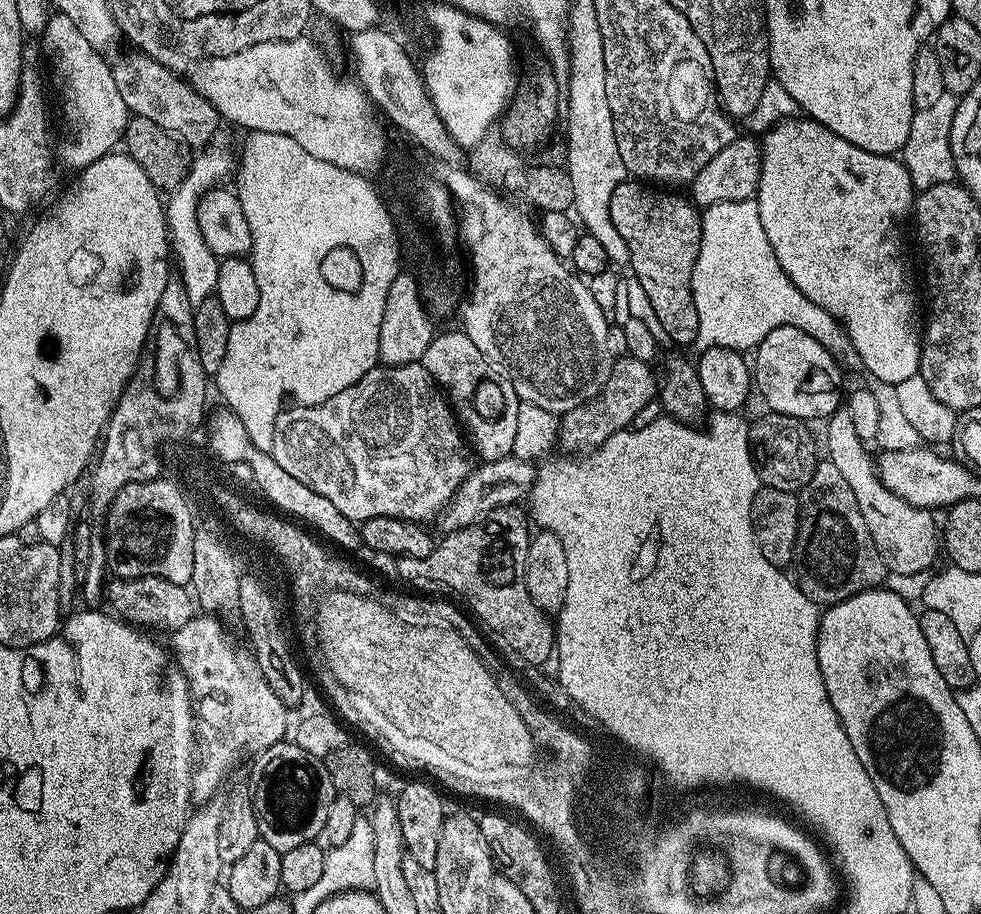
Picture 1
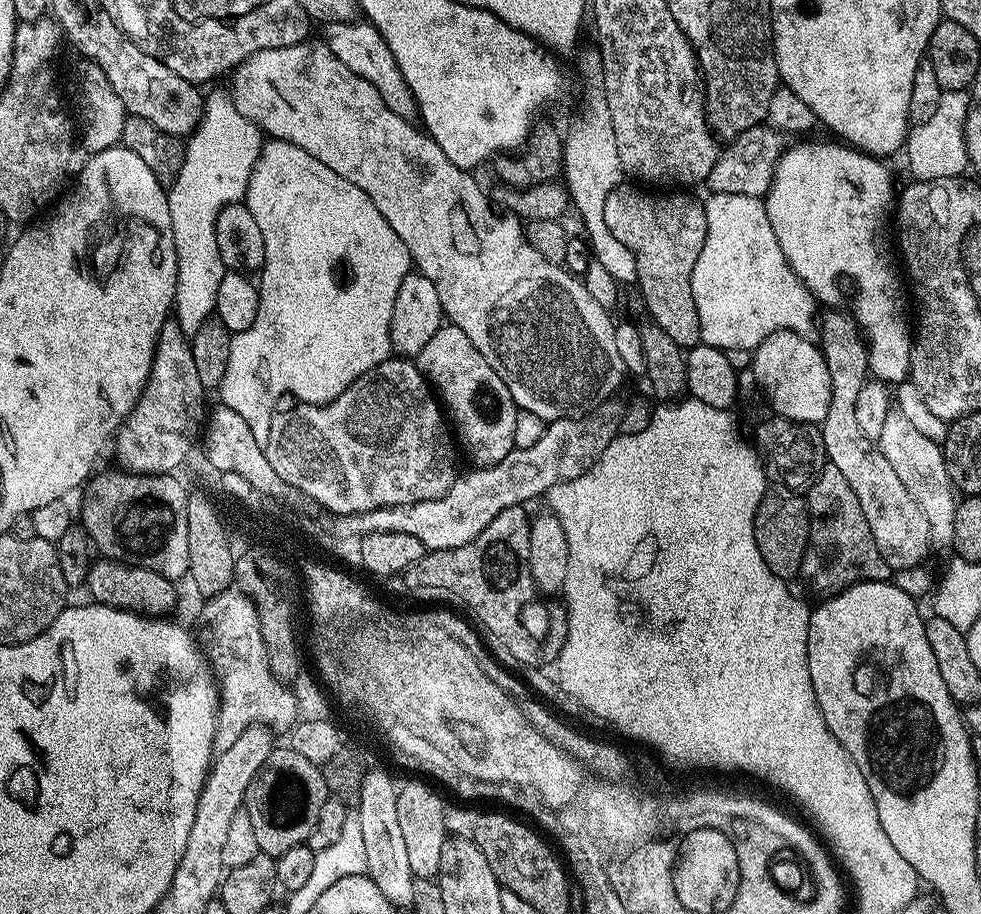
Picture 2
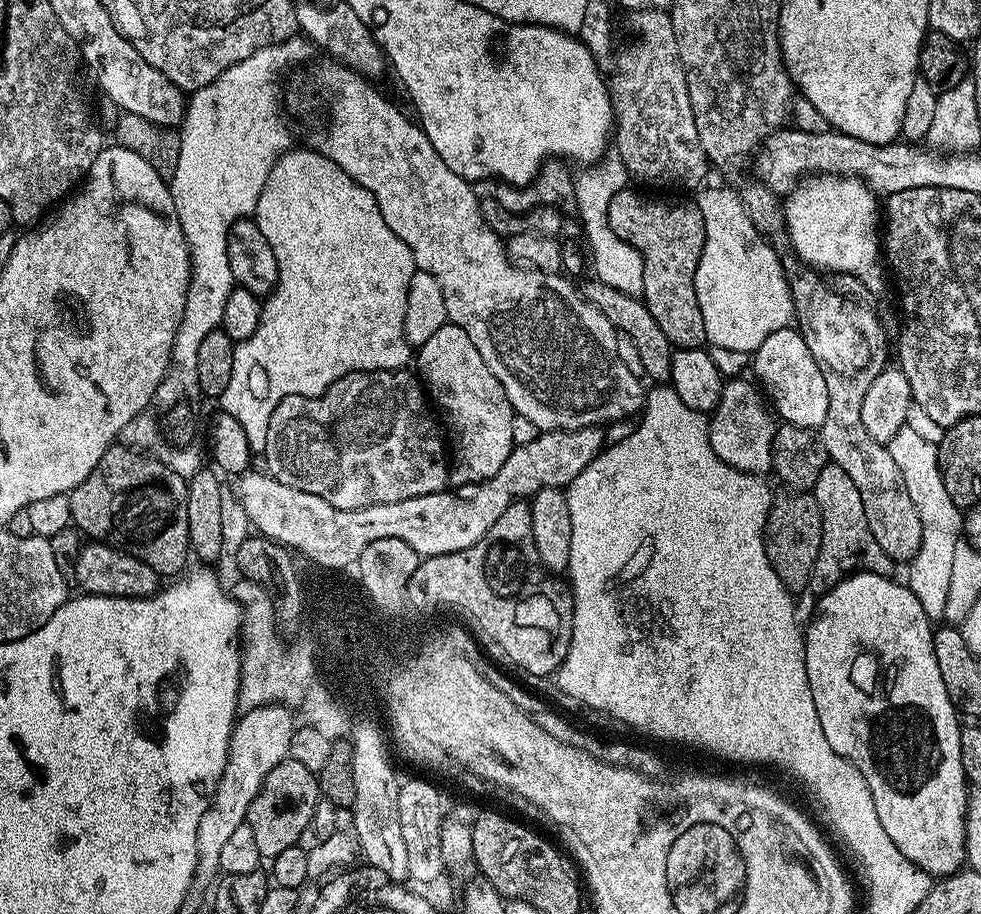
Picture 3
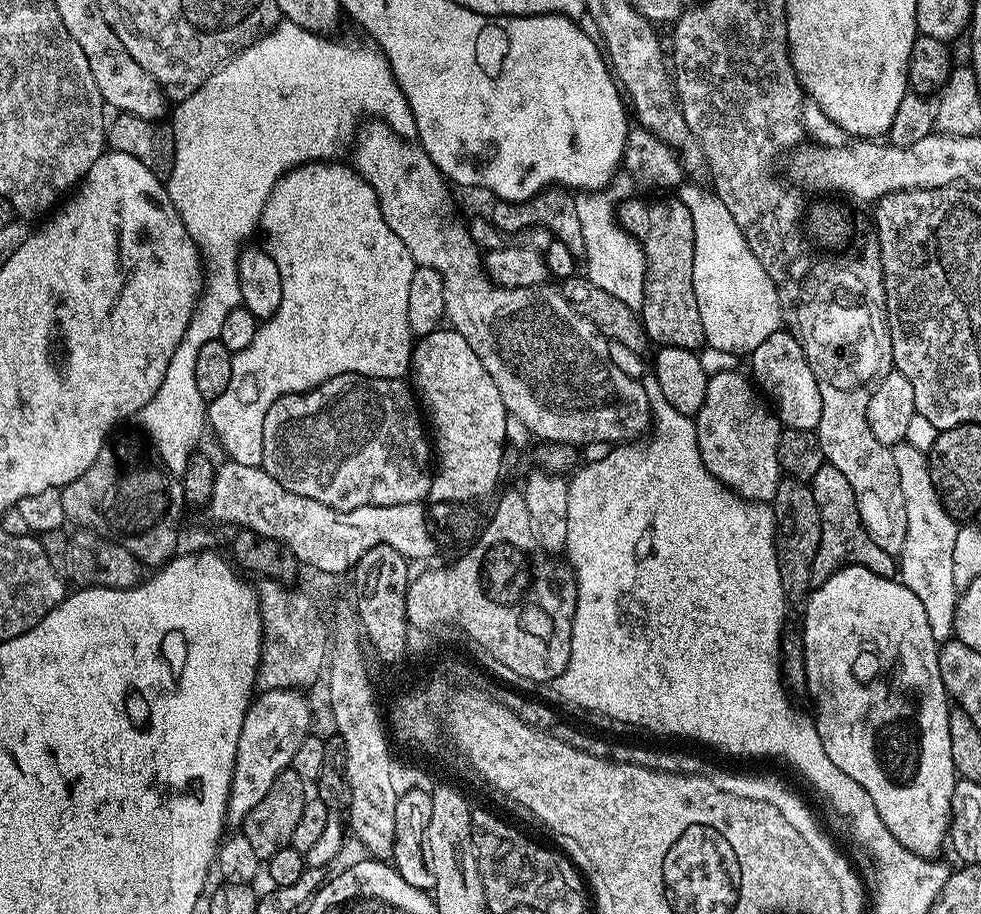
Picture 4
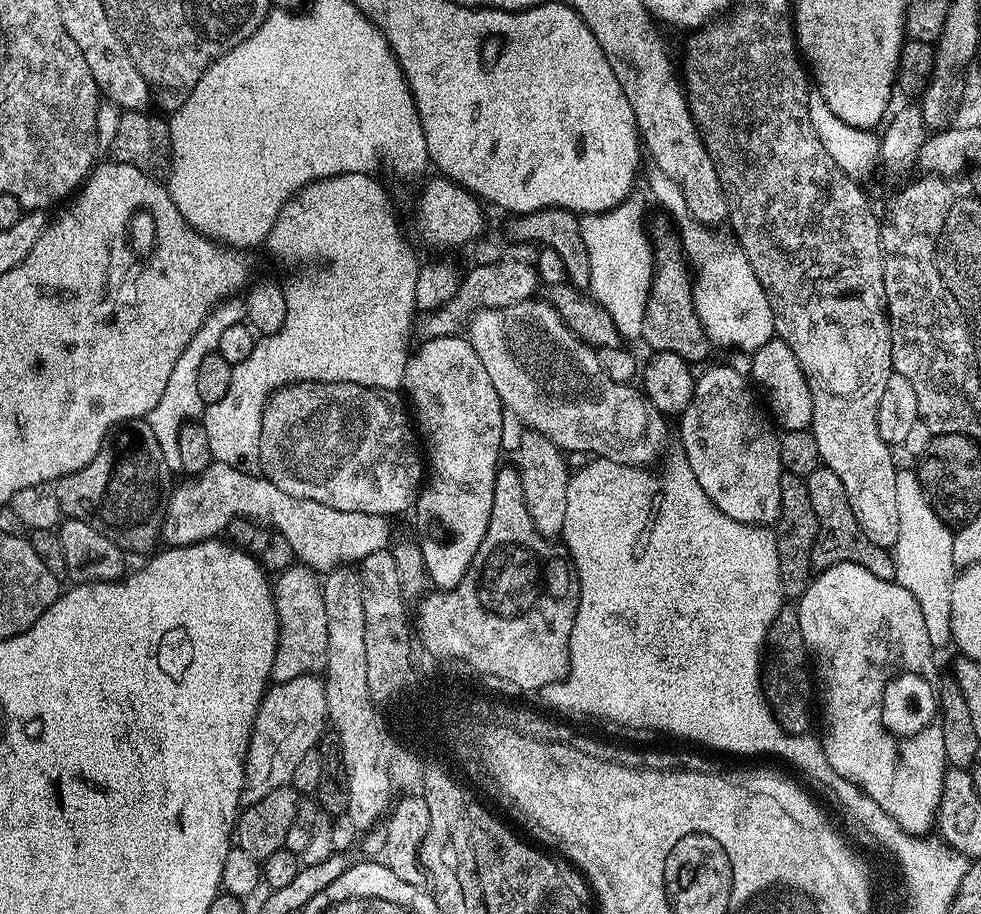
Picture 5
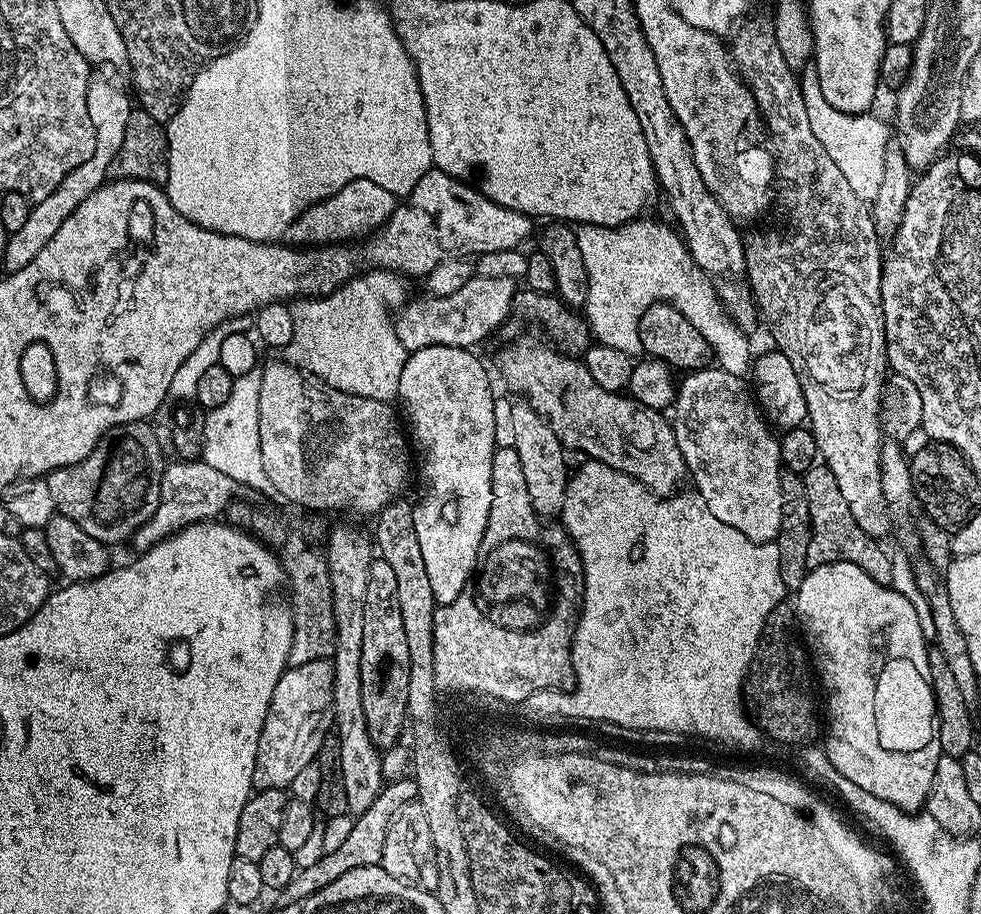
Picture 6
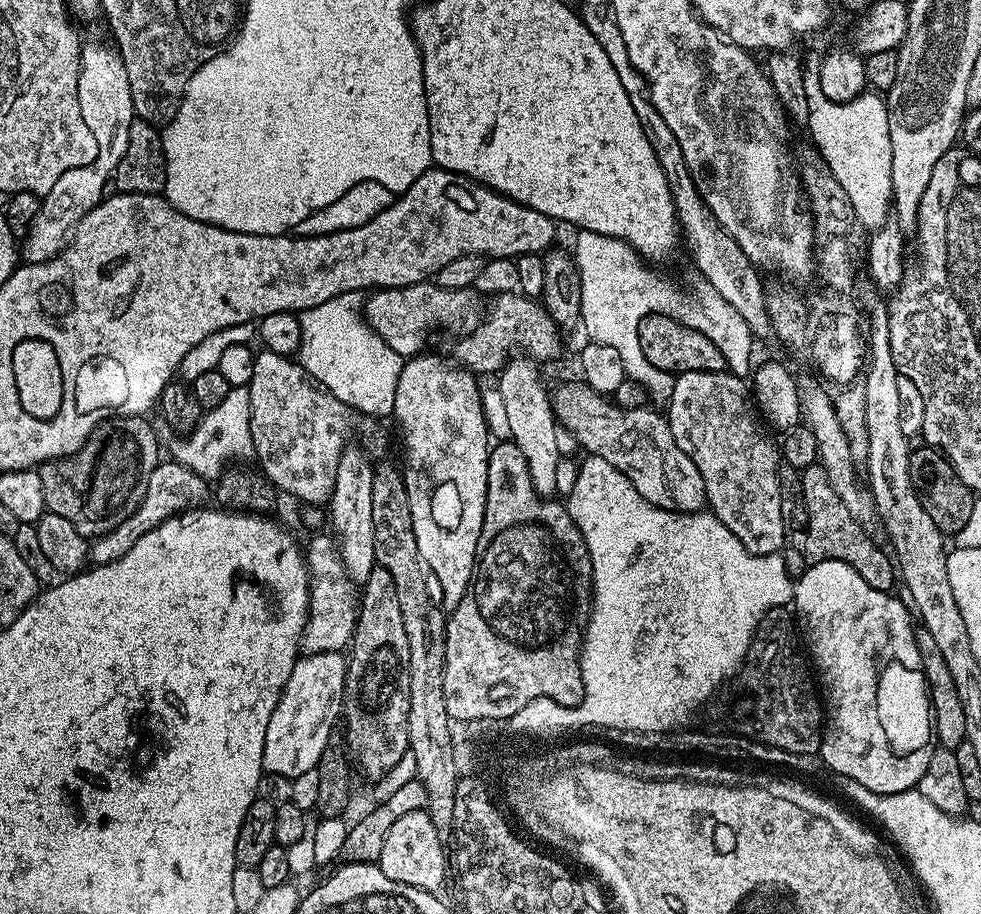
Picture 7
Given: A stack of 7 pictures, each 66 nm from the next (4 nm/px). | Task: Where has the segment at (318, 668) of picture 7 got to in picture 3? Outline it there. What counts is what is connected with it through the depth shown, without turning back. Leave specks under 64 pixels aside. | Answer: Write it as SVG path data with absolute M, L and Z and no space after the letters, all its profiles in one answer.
M283 704L258 706L254 710L244 712L232 725L232 737L228 747L226 766L222 770L222 778L218 782L215 794L210 797L208 812L202 814L202 822L198 822L198 842L196 843L197 877L217 875L222 846L226 846L230 834L234 834L234 830L238 830L238 826L242 826L247 821L250 806L254 802L258 790L262 790L262 782L266 782L266 774L270 774L270 770L274 770L274 766L278 766L278 762L289 759L291 736L296 732L297 727L298 720L293 709Z

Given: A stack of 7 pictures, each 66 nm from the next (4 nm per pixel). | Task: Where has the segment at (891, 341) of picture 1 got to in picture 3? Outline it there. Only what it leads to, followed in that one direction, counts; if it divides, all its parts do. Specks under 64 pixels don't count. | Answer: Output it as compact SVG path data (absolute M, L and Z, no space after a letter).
M809 174L787 193L782 207L784 232L792 243L797 258L804 263L801 265L821 274L849 272L850 275L864 280L865 286L870 291L883 290L886 268L882 263L882 212L878 207L877 193L873 192L863 180L858 180L855 176L839 174Z

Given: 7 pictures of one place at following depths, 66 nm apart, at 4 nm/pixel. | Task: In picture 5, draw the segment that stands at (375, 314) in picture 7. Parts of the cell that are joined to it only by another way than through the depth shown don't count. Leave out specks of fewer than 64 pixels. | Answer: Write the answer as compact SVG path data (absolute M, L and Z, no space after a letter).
M501 258L490 265L475 265L470 268L468 273L463 273L460 289L441 308L435 308L434 311L419 317L418 332L421 332L424 340L461 335L473 315L480 309L505 308L523 300L531 300L537 295L536 287L540 284L540 276L531 264Z

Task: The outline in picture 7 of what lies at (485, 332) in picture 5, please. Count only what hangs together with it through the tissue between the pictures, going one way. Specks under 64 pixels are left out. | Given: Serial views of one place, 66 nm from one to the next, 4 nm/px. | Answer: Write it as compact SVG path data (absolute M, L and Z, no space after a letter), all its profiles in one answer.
M583 382L564 384L556 394L554 392L554 412L559 425L576 437L576 443L587 455L610 462L614 470L630 478L634 490L638 490L646 502L662 510L701 511L708 503L708 495L698 466L694 466L694 462L682 454L678 442L674 442L667 415L660 413L659 416L649 408L620 408L609 397L600 395Z

